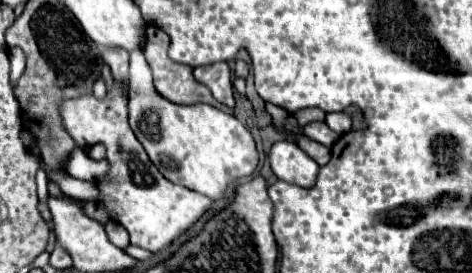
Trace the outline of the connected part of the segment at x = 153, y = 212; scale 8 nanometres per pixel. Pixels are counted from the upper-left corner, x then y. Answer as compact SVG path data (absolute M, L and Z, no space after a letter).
M114 81L104 99L96 99L92 93L78 99L66 99L60 103L60 117L64 129L78 147L94 147L96 143L106 147L108 173L102 181L98 181L98 203L104 205L112 221L120 223L128 231L132 245L148 251L160 251L182 231L194 225L212 205L208 197L182 185L174 185L152 165L144 147L128 125L126 85Z

